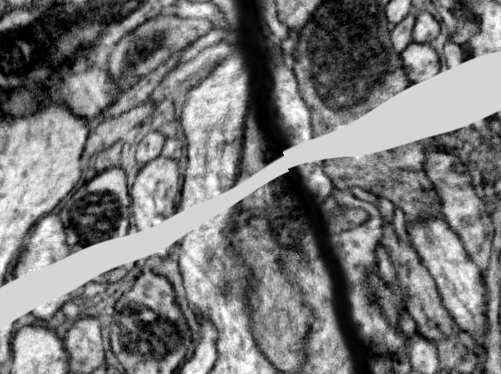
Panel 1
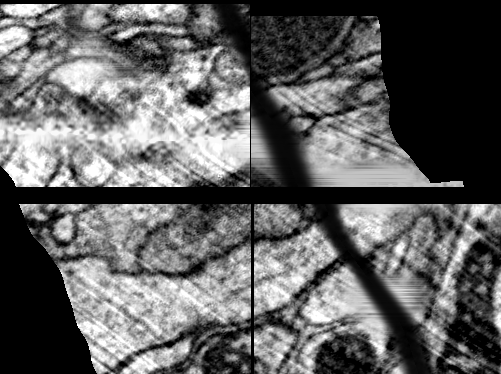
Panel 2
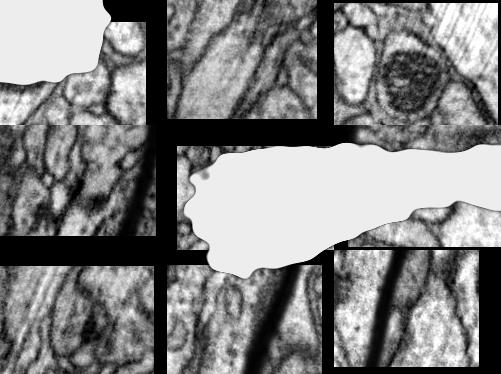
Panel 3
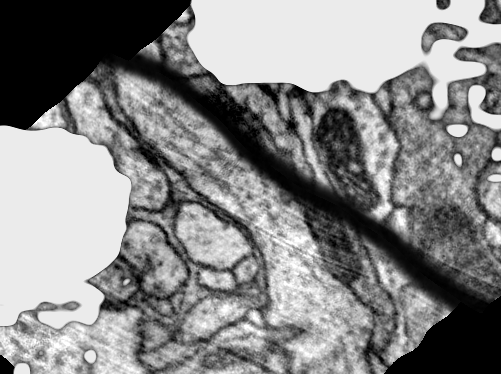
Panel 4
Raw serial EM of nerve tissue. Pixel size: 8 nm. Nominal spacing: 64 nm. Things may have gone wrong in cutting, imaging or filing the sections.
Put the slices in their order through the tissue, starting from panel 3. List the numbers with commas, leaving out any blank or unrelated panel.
3, 1, 2, 4

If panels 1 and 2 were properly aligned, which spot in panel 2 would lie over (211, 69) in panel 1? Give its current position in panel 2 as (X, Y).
(377, 226)

